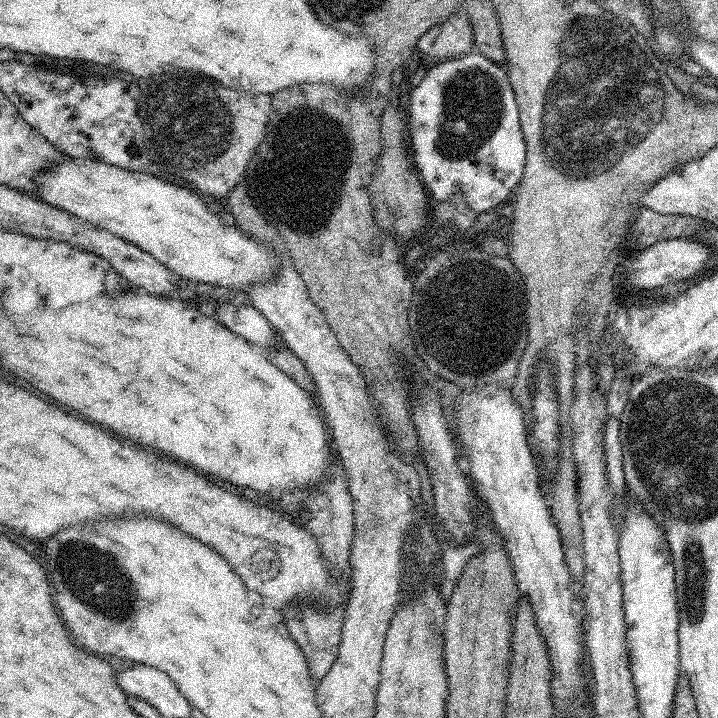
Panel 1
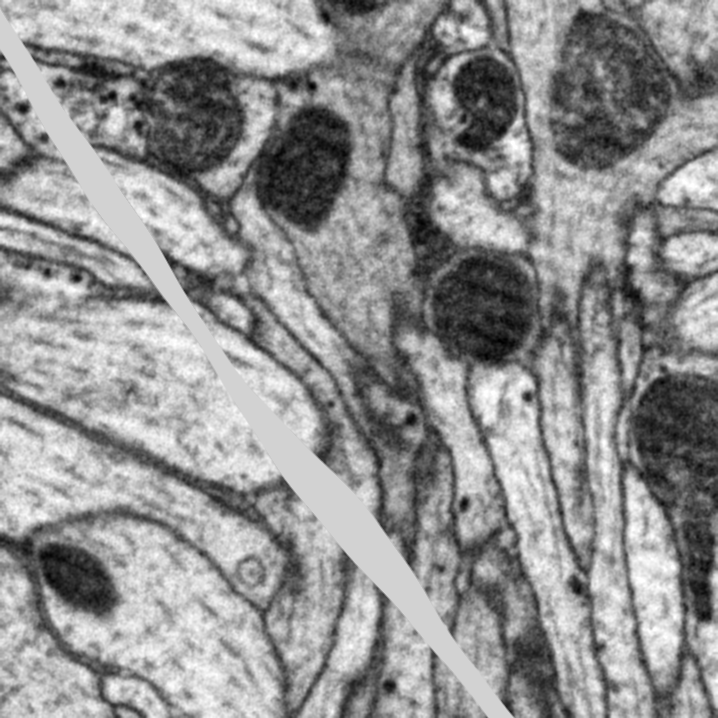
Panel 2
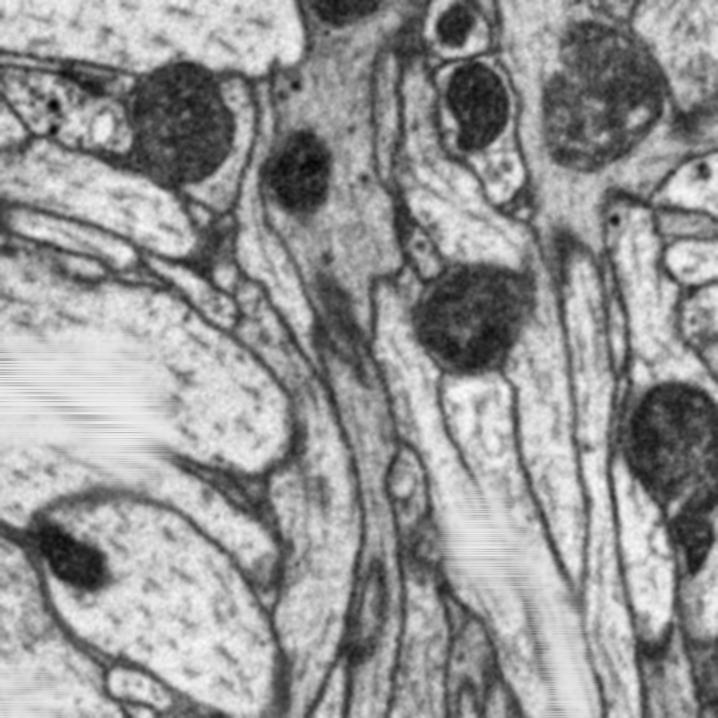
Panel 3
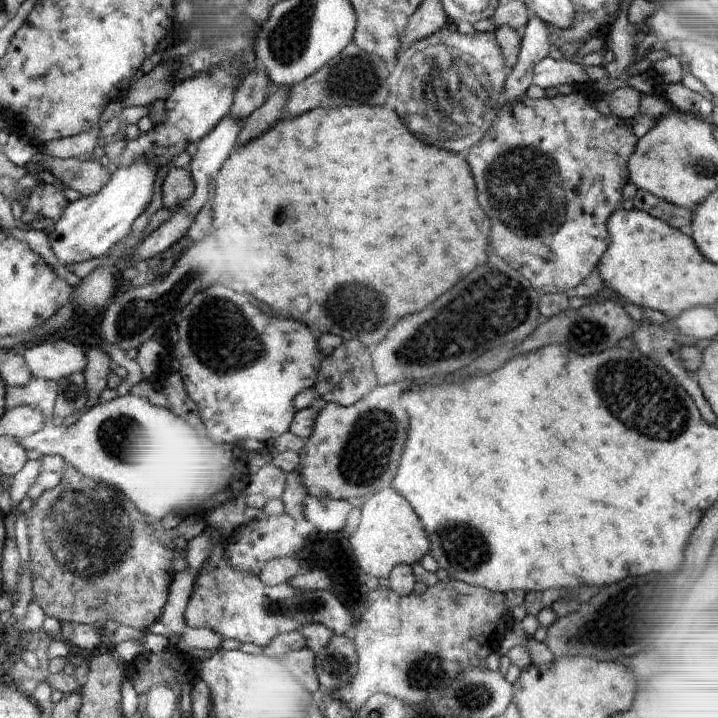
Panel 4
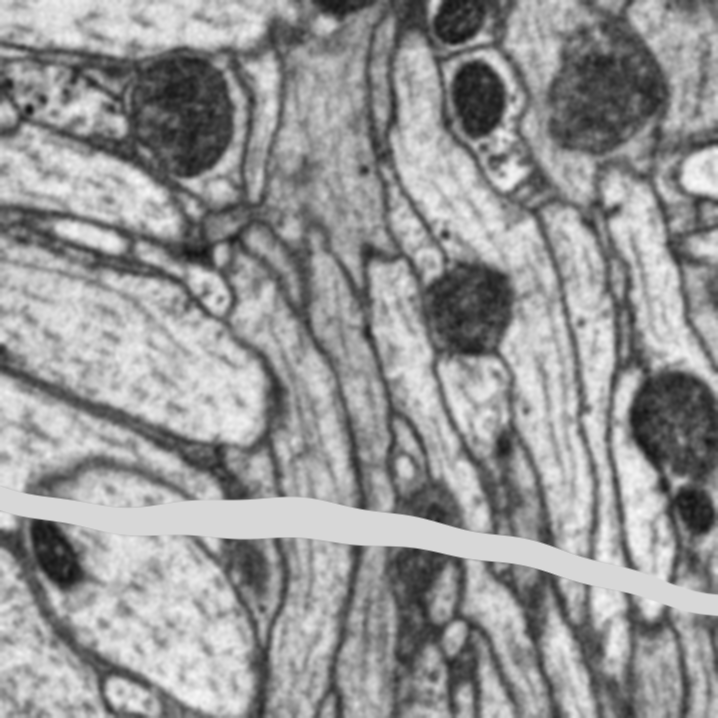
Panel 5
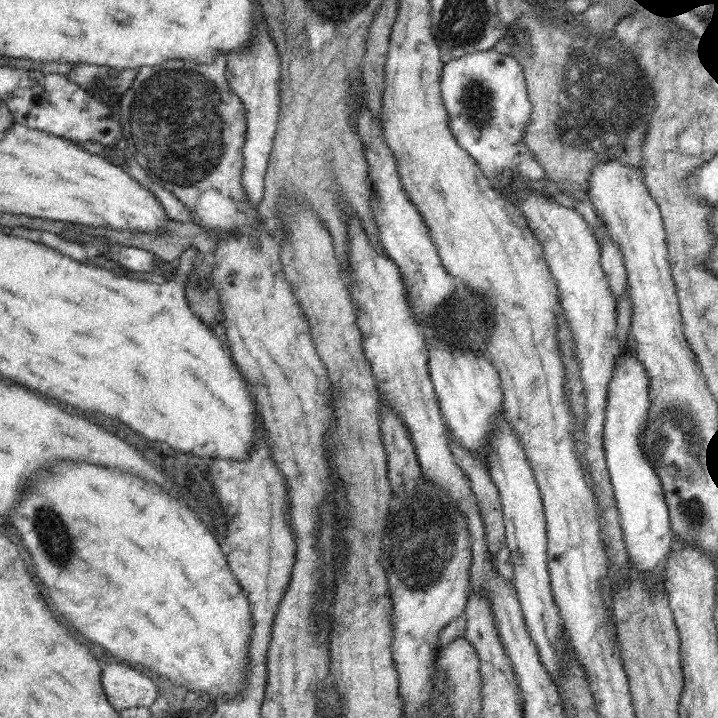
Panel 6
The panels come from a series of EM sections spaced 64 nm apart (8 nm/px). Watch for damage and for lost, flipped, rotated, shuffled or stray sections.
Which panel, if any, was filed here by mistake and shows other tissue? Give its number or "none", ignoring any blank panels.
4

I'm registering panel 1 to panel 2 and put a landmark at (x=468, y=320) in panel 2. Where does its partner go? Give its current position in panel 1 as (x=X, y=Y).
(x=452, y=332)

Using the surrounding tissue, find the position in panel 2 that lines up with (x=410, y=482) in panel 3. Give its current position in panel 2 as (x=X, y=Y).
(x=434, y=464)

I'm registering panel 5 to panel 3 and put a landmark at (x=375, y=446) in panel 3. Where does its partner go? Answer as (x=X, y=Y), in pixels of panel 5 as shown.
(x=377, y=430)

